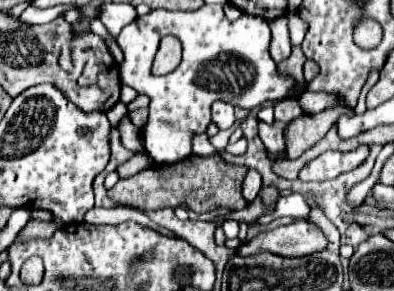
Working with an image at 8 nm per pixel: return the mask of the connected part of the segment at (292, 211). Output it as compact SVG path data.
M293 193L286 197L279 197L276 210L272 214L260 216L257 221L260 224L269 224L275 219L284 216L306 218L309 216L309 213L310 207L304 202L301 194Z

